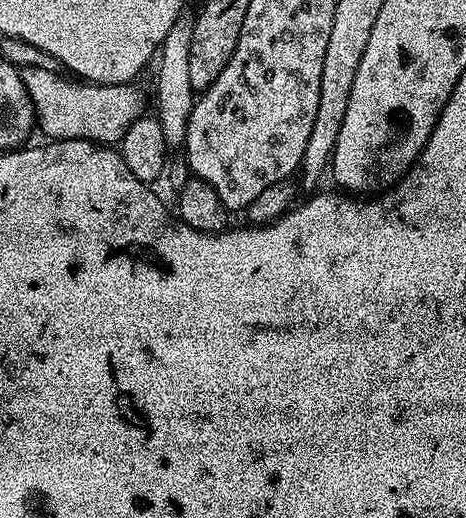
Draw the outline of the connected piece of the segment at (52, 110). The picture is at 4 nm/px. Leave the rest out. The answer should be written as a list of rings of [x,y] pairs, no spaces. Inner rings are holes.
[[[43,64],[25,65],[20,70],[36,111],[37,126],[51,140],[90,140],[103,146],[116,145],[133,121],[143,116],[144,97],[135,84],[93,84],[64,78]]]

